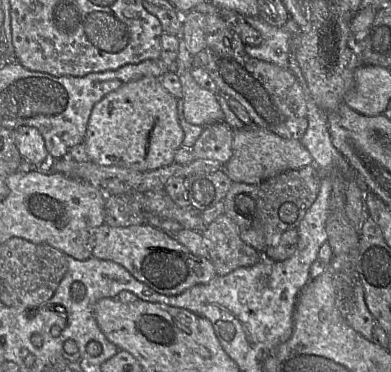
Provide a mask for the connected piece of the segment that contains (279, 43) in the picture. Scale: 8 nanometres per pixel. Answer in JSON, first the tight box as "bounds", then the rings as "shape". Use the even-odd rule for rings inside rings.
{"bounds":[244,17,291,68],"shape":[[[245,17],[244,20],[255,28],[263,38],[260,45],[245,45],[245,52],[256,59],[287,68],[291,54],[291,36],[284,27],[274,27],[260,17]]]}

